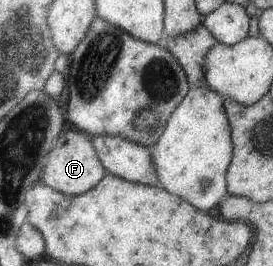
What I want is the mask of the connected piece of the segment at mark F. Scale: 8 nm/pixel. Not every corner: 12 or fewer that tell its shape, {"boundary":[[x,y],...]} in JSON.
{"boundary":[[68,125],[39,182],[78,196],[106,173],[91,136]]}

